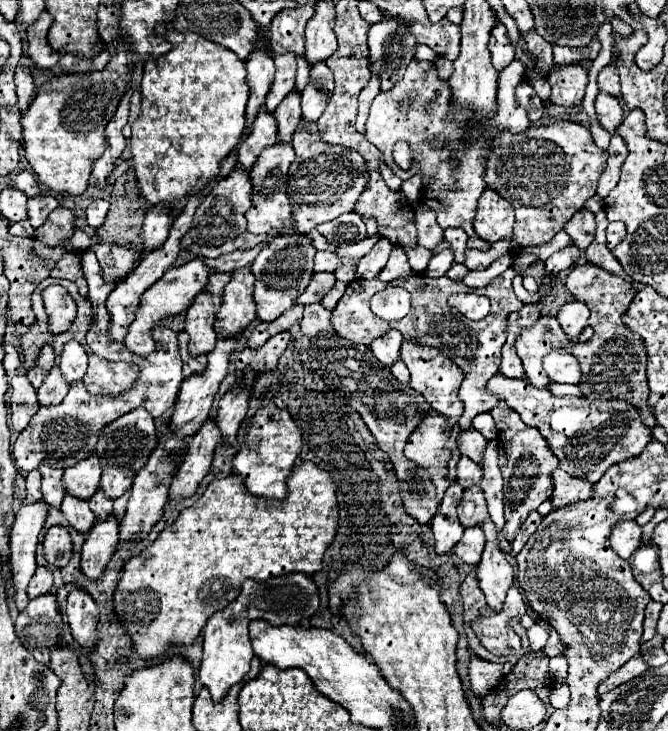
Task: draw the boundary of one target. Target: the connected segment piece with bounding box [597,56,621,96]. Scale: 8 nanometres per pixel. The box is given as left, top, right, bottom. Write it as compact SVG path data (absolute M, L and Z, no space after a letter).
M613 56L611 58L611 64L601 70L597 82L599 82L599 90L605 90L605 92L609 92L613 96L619 96L621 86L619 86L619 72L615 70L615 58L617 56Z

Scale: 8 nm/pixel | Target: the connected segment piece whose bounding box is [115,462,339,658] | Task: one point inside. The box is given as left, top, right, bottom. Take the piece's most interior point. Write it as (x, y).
(165, 597)

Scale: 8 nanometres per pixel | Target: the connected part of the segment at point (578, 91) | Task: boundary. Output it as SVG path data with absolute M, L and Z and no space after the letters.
M575 64L559 66L557 70L549 72L547 82L553 88L551 94L553 104L579 106L587 88L587 68Z

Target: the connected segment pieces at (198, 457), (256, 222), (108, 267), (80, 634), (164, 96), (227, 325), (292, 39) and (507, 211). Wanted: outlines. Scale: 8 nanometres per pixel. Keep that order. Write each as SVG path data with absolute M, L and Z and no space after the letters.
M207 420L201 430L193 436L193 442L169 486L169 500L181 502L189 496L193 496L201 484L201 480L207 476L213 450L221 442L221 432L213 420Z
M275 144L265 148L253 170L251 170L251 184L253 184L253 192L251 192L251 208L247 212L247 230L251 234L267 234L271 230L275 230L279 236L289 236L289 234L297 234L295 224L293 224L293 212L291 212L291 204L287 198L287 174L289 174L289 166L295 158L293 146L291 144Z
M99 242L93 246L93 252L99 260L101 274L107 284L121 282L121 278L127 278L127 274L131 274L131 270L139 266L143 254L147 254L147 250L141 246L135 248L117 242Z
M79 588L71 590L65 612L67 612L71 636L75 638L75 642L81 644L83 648L93 650L99 640L99 632L97 632L99 606L95 604L95 600L85 590L79 590Z
M165 30L163 36L167 38L167 42L171 44L171 50L167 54L163 54L157 60L147 60L145 68L143 68L143 80L141 80L141 114L137 116L137 120L133 122L133 136L131 136L131 152L133 152L133 170L141 188L141 196L145 200L149 200L151 204L159 204L159 202L169 202L173 204L173 208L181 208L183 200L187 196L191 196L195 190L201 190L209 180L213 180L219 174L219 162L239 144L241 132L245 128L245 104L249 98L249 86L245 82L245 64L237 58L237 54L231 54L231 50L221 48L219 44L213 44L209 40L205 40L203 36L197 34L183 34L179 30Z
M249 268L235 270L231 282L225 286L221 310L215 320L215 332L223 338L233 338L251 326L257 318L253 300L253 274Z
M309 4L297 6L295 10L281 10L271 26L269 26L269 38L275 54L287 54L293 52L297 56L305 54L305 36L303 30L307 22L313 18L315 10Z
M485 190L479 198L473 228L477 236L489 244L509 238L513 232L513 206L503 200L495 190Z

